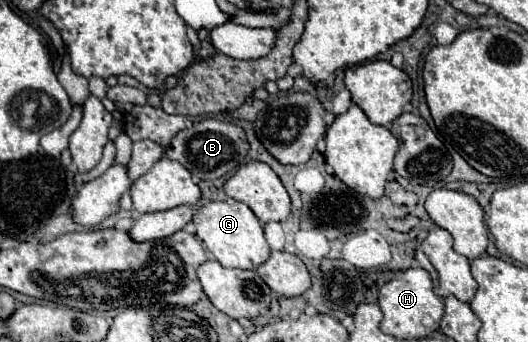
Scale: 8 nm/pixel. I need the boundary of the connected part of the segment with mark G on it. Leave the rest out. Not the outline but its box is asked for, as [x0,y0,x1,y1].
[193,201,271,269]

